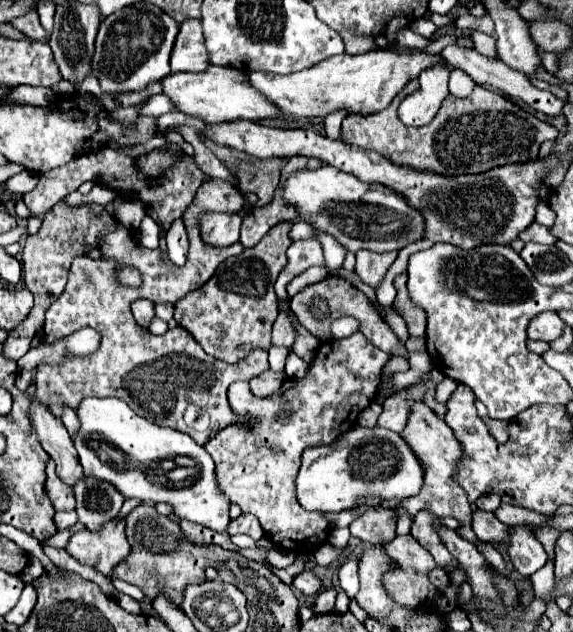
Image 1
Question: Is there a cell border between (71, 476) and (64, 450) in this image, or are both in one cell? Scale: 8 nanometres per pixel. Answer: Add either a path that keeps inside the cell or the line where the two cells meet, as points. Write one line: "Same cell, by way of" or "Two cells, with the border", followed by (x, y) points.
Same cell, by way of (67, 463)

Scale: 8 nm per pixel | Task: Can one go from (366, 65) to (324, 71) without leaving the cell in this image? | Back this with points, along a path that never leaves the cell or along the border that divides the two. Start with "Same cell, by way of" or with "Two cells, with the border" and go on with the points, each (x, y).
Same cell, by way of (357, 63)

